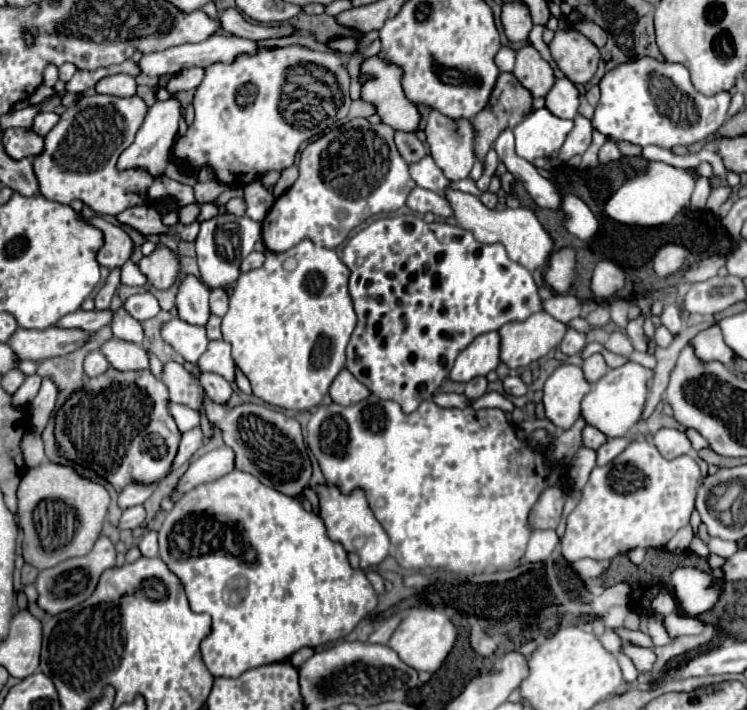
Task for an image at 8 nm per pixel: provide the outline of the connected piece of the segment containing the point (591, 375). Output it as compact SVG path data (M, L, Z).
M592 354L588 360L582 362L582 372L584 372L586 382L590 382L590 384L598 382L608 372L604 356L602 354Z

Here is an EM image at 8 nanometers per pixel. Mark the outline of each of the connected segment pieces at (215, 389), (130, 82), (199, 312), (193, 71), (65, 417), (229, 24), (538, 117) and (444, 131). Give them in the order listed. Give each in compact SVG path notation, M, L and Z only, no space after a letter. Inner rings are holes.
M200 372L198 380L200 380L202 388L206 390L206 394L214 402L220 402L220 404L228 402L228 398L232 394L232 388L230 388L230 384L224 378L220 378L218 374L212 374L212 372Z
M112 74L112 76L102 78L94 88L98 94L134 96L136 94L136 80L130 74Z
M186 276L182 280L176 296L176 306L178 306L178 318L182 318L188 324L204 326L210 318L208 290L194 276Z
M188 68L186 72L182 70L182 72L178 72L178 74L174 74L170 78L170 82L168 82L166 88L168 88L170 94L182 92L182 90L192 90L192 88L196 88L202 82L204 72L206 72L204 68Z
M110 368L96 378L88 378L84 386L56 412L56 440L64 454L76 466L94 470L96 474L106 478L118 492L128 482L156 482L168 474L180 442L180 432L166 406L168 388L160 380L156 380L150 370L118 372Z
M226 8L220 14L220 24L222 30L232 34L232 36L240 36L240 38L248 38L248 40L260 40L260 38L274 38L274 36L288 36L294 30L288 26L280 26L280 28L270 28L270 26L262 26L262 24L252 24L248 22L236 8Z
M540 108L526 116L516 128L516 154L534 162L536 158L548 156L564 144L566 134L572 130L572 120L556 118L548 110Z
M432 110L426 122L426 144L434 162L442 168L450 182L458 182L470 176L474 162L474 128L468 124L458 124L456 120Z

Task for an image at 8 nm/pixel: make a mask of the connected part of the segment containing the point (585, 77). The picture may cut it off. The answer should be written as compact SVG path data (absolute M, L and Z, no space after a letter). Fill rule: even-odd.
M562 26L560 30L556 30L550 52L558 68L574 84L586 84L596 74L600 50L580 32L566 30Z

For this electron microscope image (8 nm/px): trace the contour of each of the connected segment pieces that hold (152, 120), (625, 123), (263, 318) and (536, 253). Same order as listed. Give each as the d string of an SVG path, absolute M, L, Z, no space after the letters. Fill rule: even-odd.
M168 98L164 102L156 102L154 106L150 106L146 120L142 124L142 128L136 134L134 144L122 152L122 156L118 158L118 170L126 170L126 168L144 168L150 172L150 176L158 178L164 174L168 162L172 160L172 148L176 144L176 132L178 132L178 122L180 122L180 114L182 114L182 104L178 98Z
M644 56L618 64L600 80L600 102L594 108L592 128L612 142L628 142L634 146L672 148L676 144L694 144L714 136L724 124L730 106L730 94L704 96L692 82L684 64L660 62Z
M302 240L282 254L266 252L266 262L242 274L230 296L230 310L222 318L224 340L232 344L236 366L246 374L252 392L266 404L284 410L310 410L322 402L330 384L346 364L346 344L356 326L356 314L348 294L348 268L338 254Z
M448 186L444 190L444 198L450 202L452 210L454 210L454 216L458 220L458 226L472 232L474 238L478 242L484 242L484 244L494 244L494 242L500 242L508 256L518 262L520 266L528 268L530 272L536 270L536 268L544 268L546 262L548 262L548 256L552 252L552 238L550 234L542 228L542 224L538 222L538 218L534 216L532 210L528 208L504 208L504 210L490 210L486 208L478 196L472 196L472 194L466 194L466 192L460 192L460 190L454 190L452 186Z

